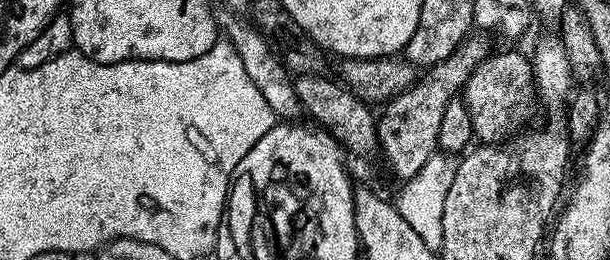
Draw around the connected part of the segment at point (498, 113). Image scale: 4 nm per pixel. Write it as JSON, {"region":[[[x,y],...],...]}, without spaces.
{"region":[[[499,52],[488,55],[473,70],[467,85],[461,89],[461,99],[467,105],[471,119],[471,131],[479,142],[499,142],[506,132],[518,126],[527,116],[531,100],[536,99],[537,89],[531,61],[519,52]]]}

